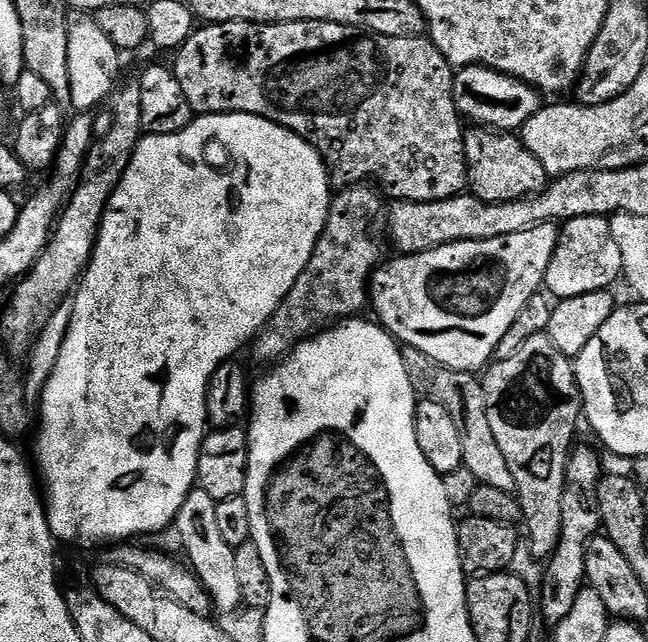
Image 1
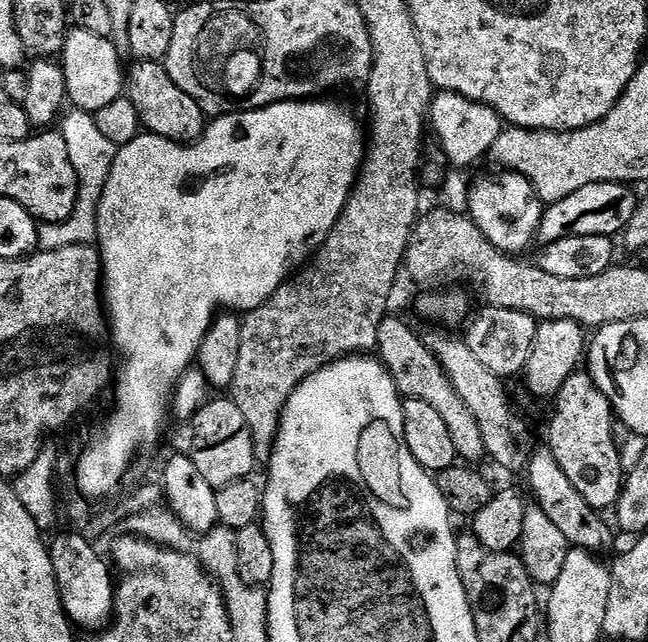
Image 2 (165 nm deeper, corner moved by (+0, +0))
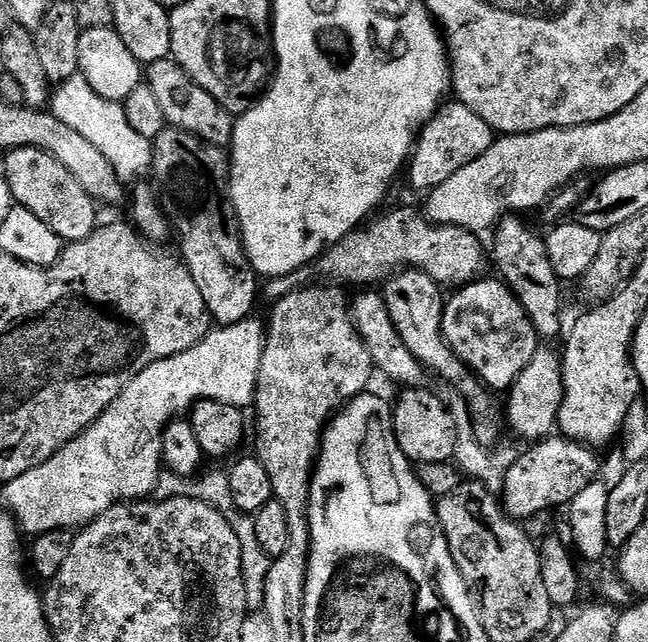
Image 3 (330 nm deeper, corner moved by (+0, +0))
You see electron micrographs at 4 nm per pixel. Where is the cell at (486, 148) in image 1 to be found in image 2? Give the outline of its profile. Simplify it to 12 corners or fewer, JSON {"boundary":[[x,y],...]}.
{"boundary":[[492,170],[467,215],[498,251],[524,254],[545,203],[522,174]]}

